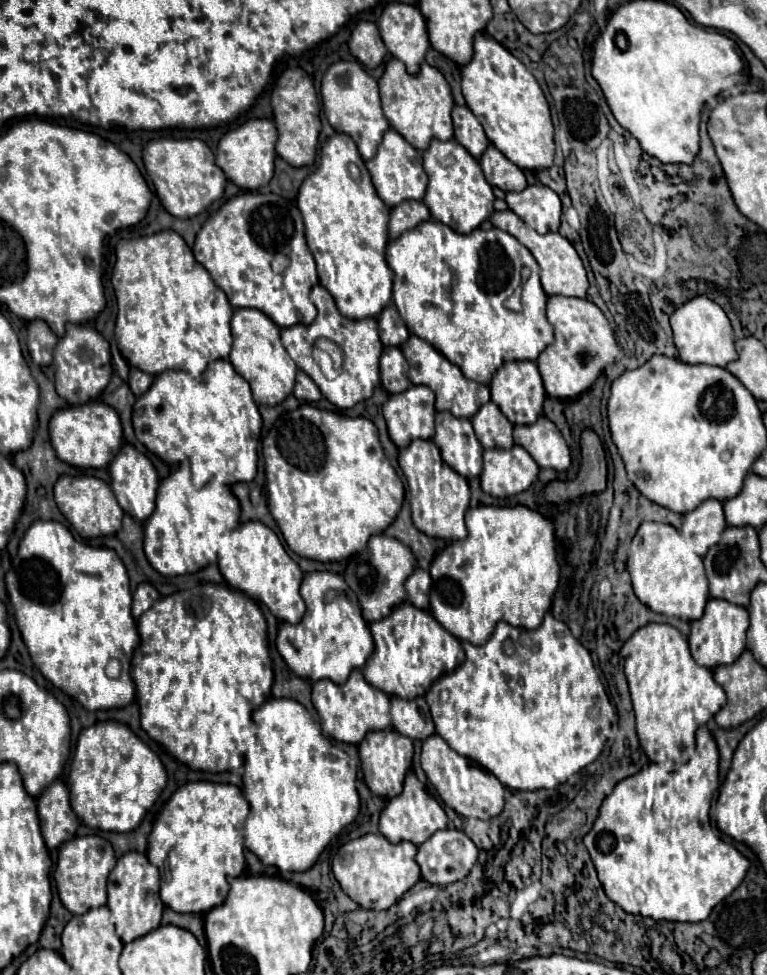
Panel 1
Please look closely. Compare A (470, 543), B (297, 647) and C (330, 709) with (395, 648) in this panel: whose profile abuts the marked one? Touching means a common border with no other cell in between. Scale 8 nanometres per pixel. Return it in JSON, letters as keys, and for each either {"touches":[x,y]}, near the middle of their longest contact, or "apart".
{"A":{"touches":[443,626]},"B":{"touches":[373,643]},"C":{"touches":[373,685]}}

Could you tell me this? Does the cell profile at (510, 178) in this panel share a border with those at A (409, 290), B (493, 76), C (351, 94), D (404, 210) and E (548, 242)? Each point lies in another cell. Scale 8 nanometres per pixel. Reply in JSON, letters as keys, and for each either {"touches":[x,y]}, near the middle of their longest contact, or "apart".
{"A":"apart","B":{"touches":[506,157]},"C":"apart","D":"apart","E":"apart"}

